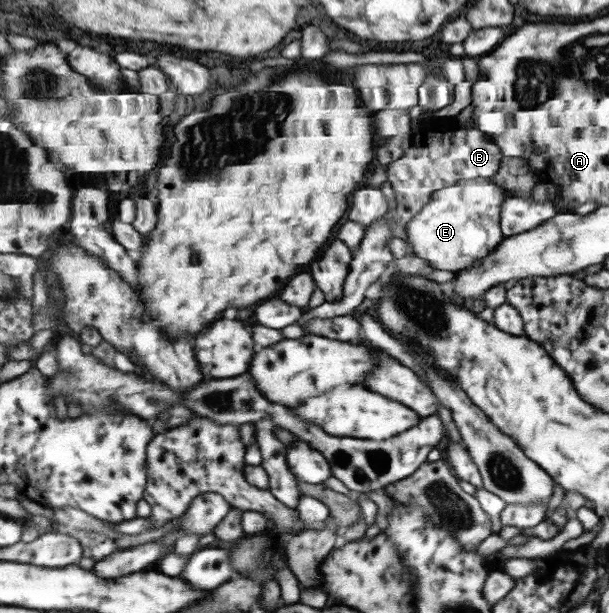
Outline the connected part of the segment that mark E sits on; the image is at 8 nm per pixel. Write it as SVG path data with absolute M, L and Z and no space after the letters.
M489 178L463 179L455 186L437 190L429 204L425 204L425 208L421 208L405 228L413 253L429 260L439 270L459 272L473 267L475 260L491 255L506 238L501 228L501 212L507 196L507 189Z

